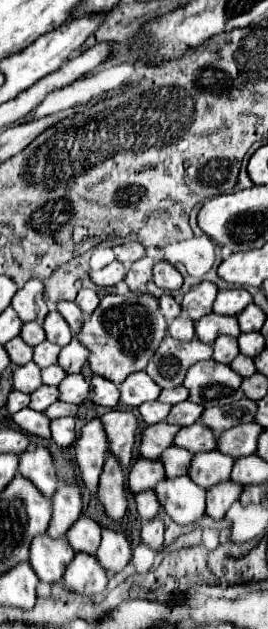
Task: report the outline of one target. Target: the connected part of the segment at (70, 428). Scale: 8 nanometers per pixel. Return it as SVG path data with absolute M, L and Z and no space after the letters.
M74 417L54 419L50 423L50 431L52 431L52 439L58 447L68 447L76 439L76 419Z

